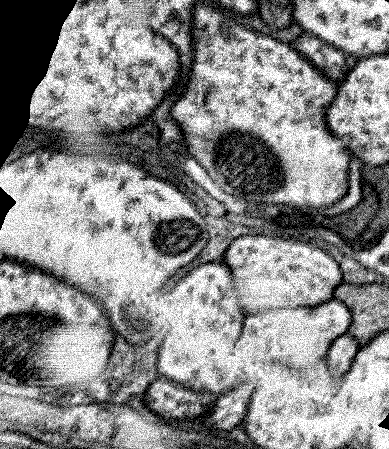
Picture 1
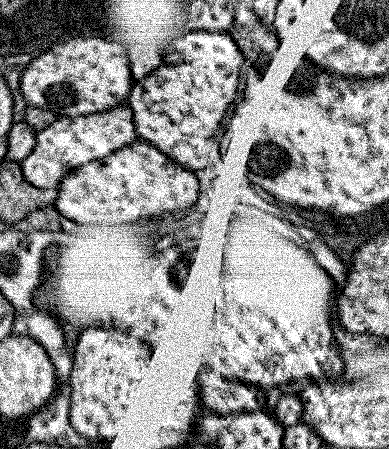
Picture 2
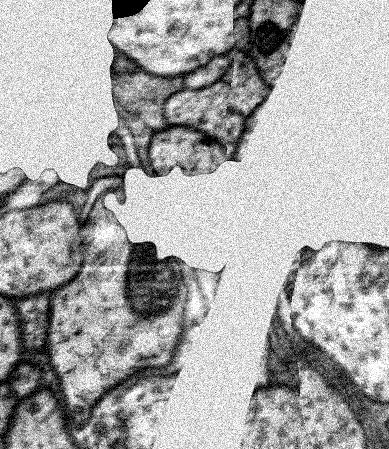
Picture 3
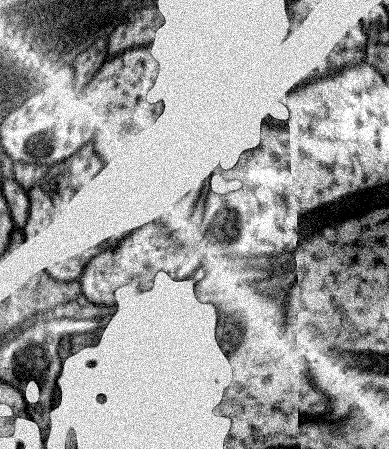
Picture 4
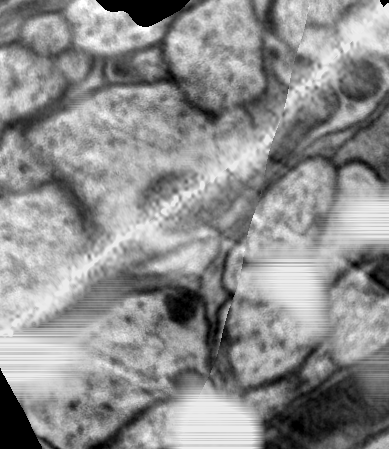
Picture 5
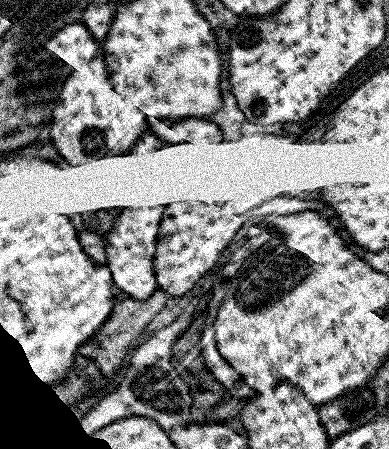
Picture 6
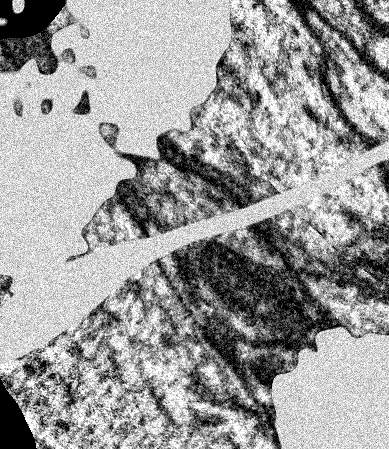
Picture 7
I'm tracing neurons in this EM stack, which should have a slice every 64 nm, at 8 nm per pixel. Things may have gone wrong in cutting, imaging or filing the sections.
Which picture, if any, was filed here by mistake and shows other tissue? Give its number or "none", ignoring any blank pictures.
7

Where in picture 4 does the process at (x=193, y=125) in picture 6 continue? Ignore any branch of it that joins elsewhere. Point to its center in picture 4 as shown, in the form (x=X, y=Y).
(x=151, y=258)

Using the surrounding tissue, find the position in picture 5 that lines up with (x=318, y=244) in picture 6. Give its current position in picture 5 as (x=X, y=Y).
(x=108, y=190)

